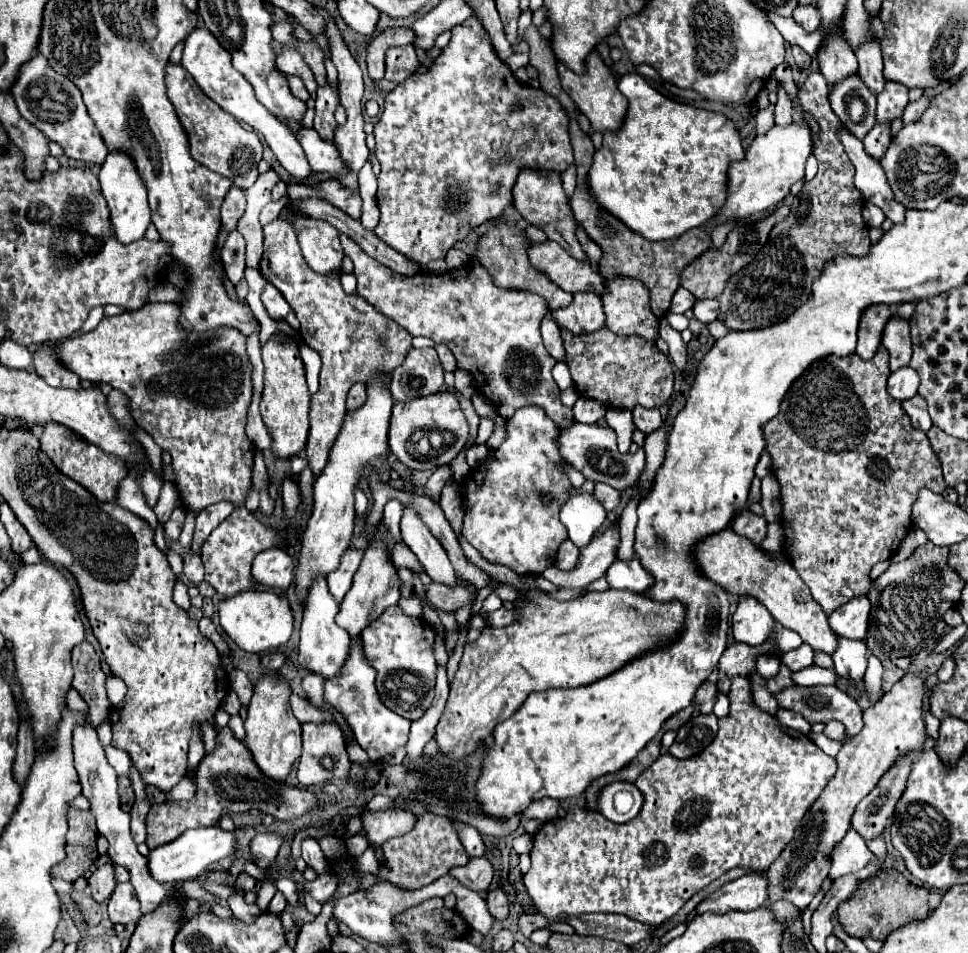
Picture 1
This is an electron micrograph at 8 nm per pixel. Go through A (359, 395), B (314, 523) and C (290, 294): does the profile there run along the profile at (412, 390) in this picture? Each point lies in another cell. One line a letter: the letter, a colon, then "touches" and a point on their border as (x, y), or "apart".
A: apart
B: touches (389, 387)
C: touches (401, 362)

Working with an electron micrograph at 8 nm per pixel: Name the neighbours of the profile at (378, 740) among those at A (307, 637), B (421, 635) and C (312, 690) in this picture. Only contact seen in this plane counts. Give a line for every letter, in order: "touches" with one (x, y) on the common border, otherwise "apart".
A: touches (344, 661)
B: touches (376, 686)
C: touches (323, 697)

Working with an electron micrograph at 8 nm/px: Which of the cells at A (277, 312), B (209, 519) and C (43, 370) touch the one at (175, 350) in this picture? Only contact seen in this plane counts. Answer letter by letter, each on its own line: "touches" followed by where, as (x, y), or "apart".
A: apart
B: touches (216, 503)
C: touches (62, 364)

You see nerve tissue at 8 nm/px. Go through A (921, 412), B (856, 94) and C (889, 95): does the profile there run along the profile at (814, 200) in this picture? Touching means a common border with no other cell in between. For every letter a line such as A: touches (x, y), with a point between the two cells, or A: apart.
A: apart
B: touches (834, 111)
C: apart

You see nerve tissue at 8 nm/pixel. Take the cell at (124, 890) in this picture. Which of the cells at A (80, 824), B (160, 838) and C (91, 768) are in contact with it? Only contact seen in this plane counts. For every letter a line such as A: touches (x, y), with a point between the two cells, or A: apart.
A: apart
B: apart
C: touches (136, 896)

